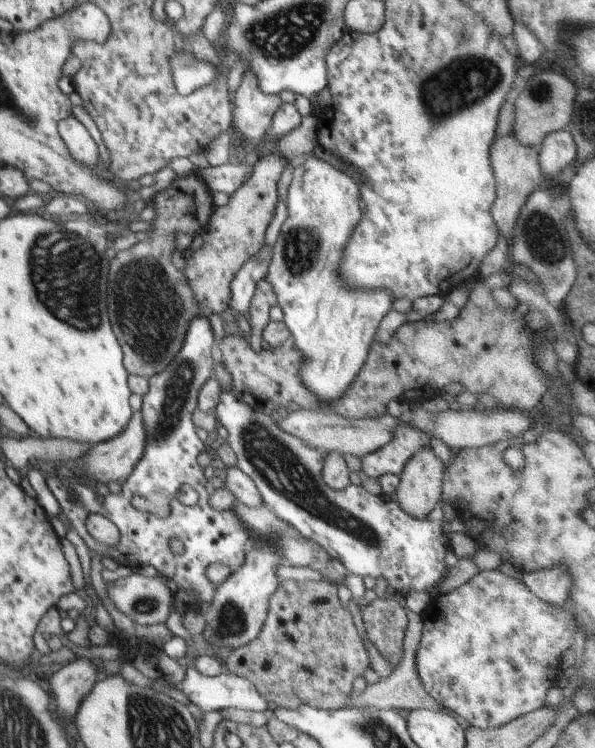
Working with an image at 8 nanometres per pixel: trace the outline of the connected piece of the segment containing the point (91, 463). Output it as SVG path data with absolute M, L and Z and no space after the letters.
M142 411L135 412L132 422L119 436L90 447L83 458L84 471L91 474L96 482L105 482L105 484L115 482L115 480L124 482L133 474L137 464L145 456L147 439L147 428L145 428L143 413Z

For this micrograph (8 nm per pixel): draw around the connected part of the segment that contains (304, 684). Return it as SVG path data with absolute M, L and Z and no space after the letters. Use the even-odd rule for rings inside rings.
M282 579L281 586L271 596L267 620L261 634L247 646L232 649L225 669L235 676L251 680L259 692L271 703L271 709L301 708L302 704L315 706L317 709L345 708L351 702L353 684L357 684L357 676L365 676L369 672L369 654L361 640L361 628L357 628L357 620L353 620L353 612L345 604L341 604L341 596L337 596L337 585L327 580Z

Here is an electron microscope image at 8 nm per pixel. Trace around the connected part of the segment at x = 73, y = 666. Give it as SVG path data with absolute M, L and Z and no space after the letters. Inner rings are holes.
M79 657L75 662L69 662L54 673L50 678L51 696L56 700L56 708L63 718L73 718L80 711L81 704L93 687L97 684L97 666L85 657Z

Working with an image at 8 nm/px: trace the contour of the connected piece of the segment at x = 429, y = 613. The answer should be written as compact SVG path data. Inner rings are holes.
M498 569L478 571L457 590L432 599L421 619L415 670L423 690L441 707L457 713L466 726L481 730L499 728L543 706L545 692L553 686L551 676L559 664L559 656L569 648L575 634L575 622L561 607L539 600L523 582L507 577Z

